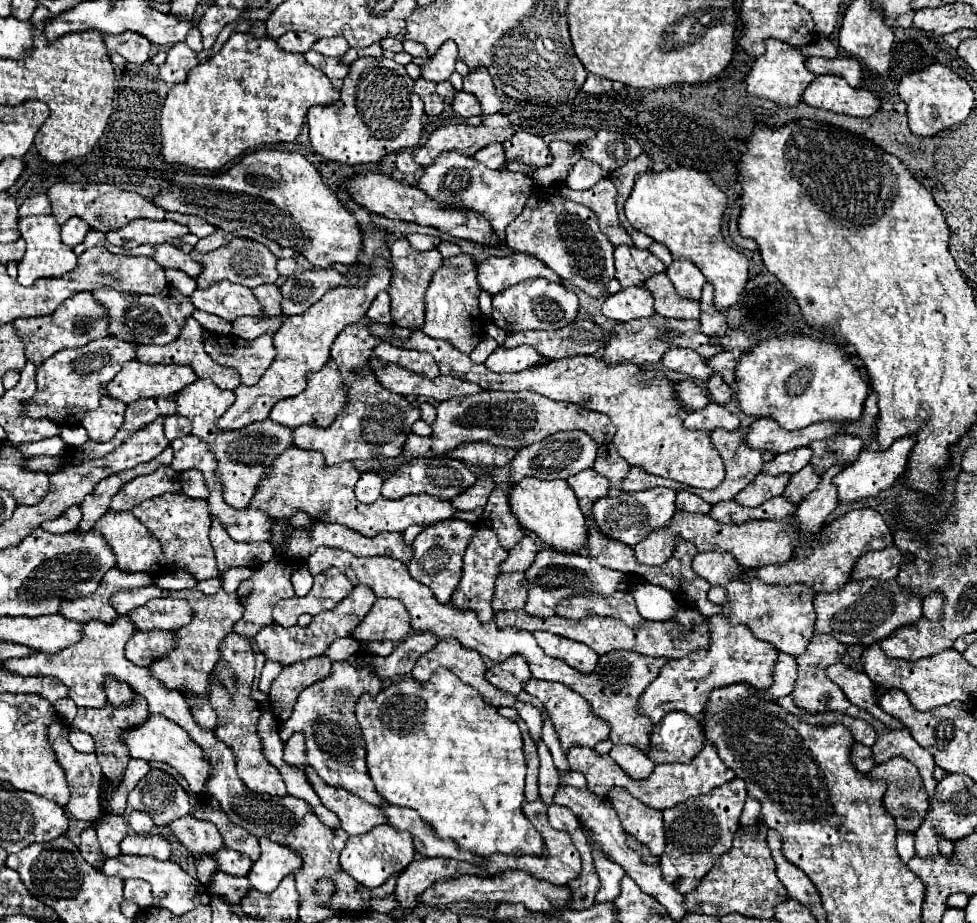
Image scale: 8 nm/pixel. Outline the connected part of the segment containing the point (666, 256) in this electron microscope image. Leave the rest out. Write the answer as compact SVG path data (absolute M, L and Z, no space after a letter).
M654 241L650 247L648 248L648 250L655 255L657 258L659 258L664 265L668 268L670 266L670 264L673 262L673 258L670 254L670 251L668 250L668 248L666 246L664 246L661 243L658 243L656 241Z

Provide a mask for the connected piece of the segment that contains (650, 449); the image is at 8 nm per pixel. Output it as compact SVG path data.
M372 323L370 325L374 335L380 339L390 341L400 347L428 351L436 359L440 373L454 375L464 381L478 383L482 389L494 391L536 391L552 401L568 401L574 405L582 405L588 411L604 413L616 425L616 441L614 447L622 459L630 465L644 467L648 473L668 477L672 481L686 483L690 487L702 489L716 489L724 481L724 463L718 451L712 447L708 431L688 431L680 419L682 403L676 397L674 381L666 377L664 371L654 369L652 365L634 365L634 363L614 363L608 365L598 357L570 357L560 361L550 361L546 365L532 367L520 373L492 373L486 365L476 365L472 359L458 351L448 341L436 341L416 331L410 339L398 341L392 337L388 325Z

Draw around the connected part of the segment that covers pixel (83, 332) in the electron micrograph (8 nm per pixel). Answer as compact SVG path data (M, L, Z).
M84 291L84 293L78 293L70 299L66 299L52 315L16 319L14 327L26 345L26 357L30 361L34 361L36 367L40 367L48 357L52 357L60 349L84 347L90 341L108 337L108 315L106 315L104 305L96 303L96 299L90 291Z

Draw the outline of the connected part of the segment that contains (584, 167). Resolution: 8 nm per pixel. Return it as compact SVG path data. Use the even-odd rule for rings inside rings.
M580 159L568 175L568 187L570 189L590 189L594 183L602 179L602 169L598 163L592 163L588 159Z

